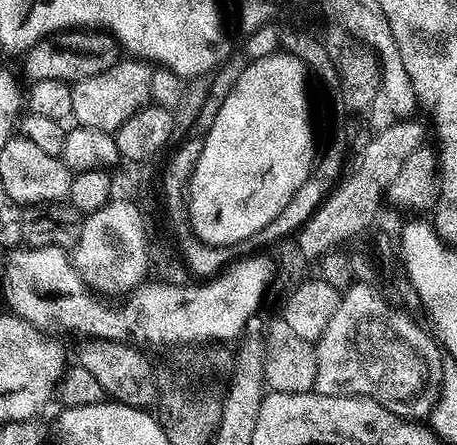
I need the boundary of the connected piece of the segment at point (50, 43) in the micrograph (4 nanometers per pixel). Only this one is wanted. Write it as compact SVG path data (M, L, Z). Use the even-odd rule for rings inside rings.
M99 27L63 29L42 37L22 58L23 67L33 75L35 81L41 79L61 79L68 83L84 81L93 75L109 71L121 59L121 46L110 32Z

